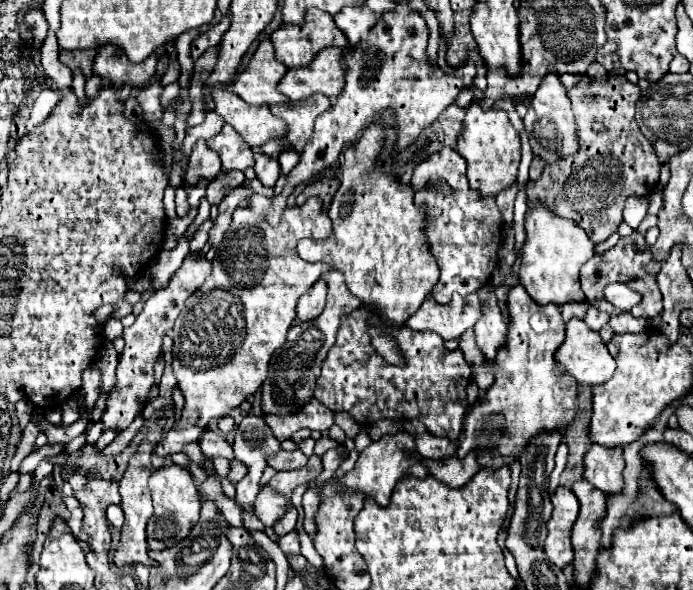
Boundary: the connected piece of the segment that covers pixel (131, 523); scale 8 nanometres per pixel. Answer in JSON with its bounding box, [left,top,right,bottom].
[114,430,156,570]

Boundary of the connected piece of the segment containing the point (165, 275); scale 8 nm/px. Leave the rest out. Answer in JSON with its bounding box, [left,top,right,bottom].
[150,236,188,290]

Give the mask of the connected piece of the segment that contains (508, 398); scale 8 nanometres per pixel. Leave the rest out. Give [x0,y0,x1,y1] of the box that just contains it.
[458,286,578,466]

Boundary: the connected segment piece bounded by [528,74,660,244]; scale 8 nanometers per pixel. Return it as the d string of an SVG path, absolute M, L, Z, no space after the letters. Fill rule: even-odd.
M582 76L582 82L576 84L572 90L568 90L568 96L572 100L574 116L576 116L576 136L580 142L580 148L574 156L560 158L560 162L554 162L544 168L542 176L534 182L528 182L528 204L548 204L558 216L572 218L580 228L588 232L588 236L598 244L604 242L612 232L618 230L622 224L622 208L626 198L630 196L648 196L650 186L652 190L658 184L660 174L660 162L656 158L656 152L648 138L636 128L634 112L636 112L636 100L640 98L640 88L636 84L630 84L624 76L602 76L602 78L590 78ZM592 122L602 122L606 128L602 132L592 130Z

